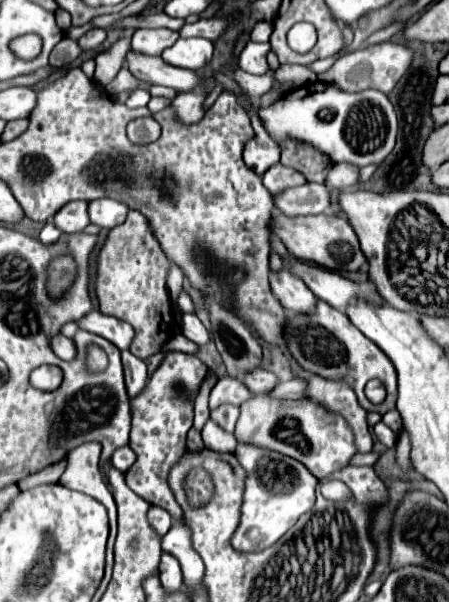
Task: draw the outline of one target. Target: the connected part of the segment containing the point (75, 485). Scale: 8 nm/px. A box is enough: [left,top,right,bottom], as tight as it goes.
[60,441,116,547]

